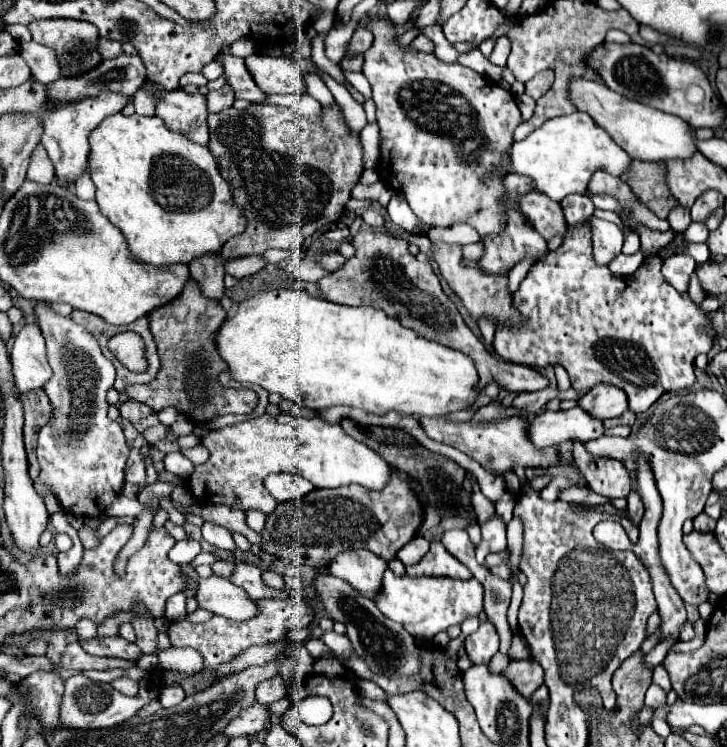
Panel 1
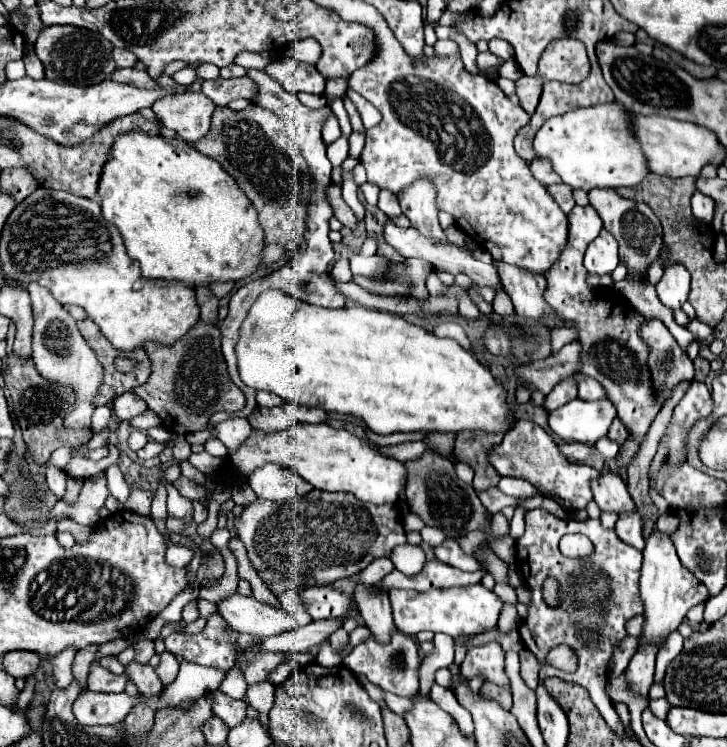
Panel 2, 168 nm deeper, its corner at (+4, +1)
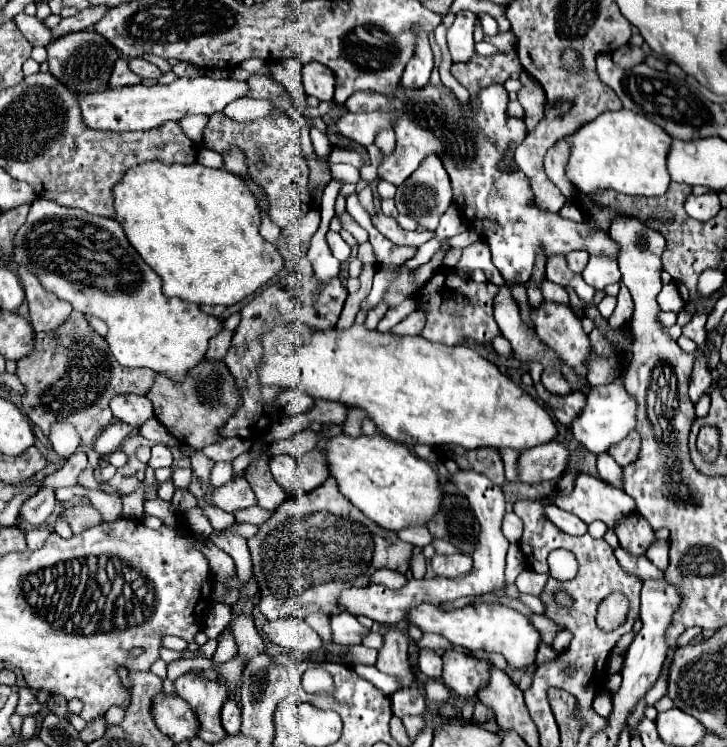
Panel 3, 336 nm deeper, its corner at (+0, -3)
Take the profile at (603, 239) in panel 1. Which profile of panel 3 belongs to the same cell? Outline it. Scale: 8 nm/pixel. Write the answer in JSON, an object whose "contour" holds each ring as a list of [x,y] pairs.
{"contour":[[[591,256],[587,268],[583,270],[583,280],[591,286],[597,286],[597,290],[603,290],[605,286],[619,282],[621,274],[617,268],[617,260],[613,256]]]}

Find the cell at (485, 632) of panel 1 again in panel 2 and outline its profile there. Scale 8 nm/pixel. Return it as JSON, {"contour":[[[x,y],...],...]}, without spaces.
{"contour":[[[489,642],[485,646],[473,648],[467,652],[465,662],[461,664],[461,674],[465,680],[471,680],[473,676],[481,676],[487,682],[495,682],[497,686],[509,688],[509,678],[505,674],[505,662],[503,662],[503,648],[497,642]]]}

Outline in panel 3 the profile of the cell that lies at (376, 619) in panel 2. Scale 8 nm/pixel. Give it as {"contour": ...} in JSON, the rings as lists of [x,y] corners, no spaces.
{"contour":[[[385,626],[383,630],[383,648],[377,656],[377,668],[387,674],[395,674],[401,678],[403,686],[413,684],[413,672],[407,660],[409,650],[409,636],[403,628]]]}

